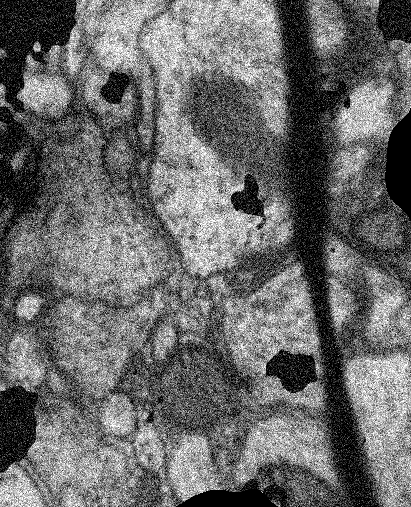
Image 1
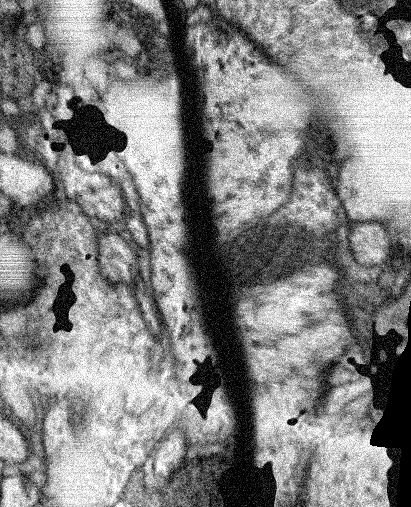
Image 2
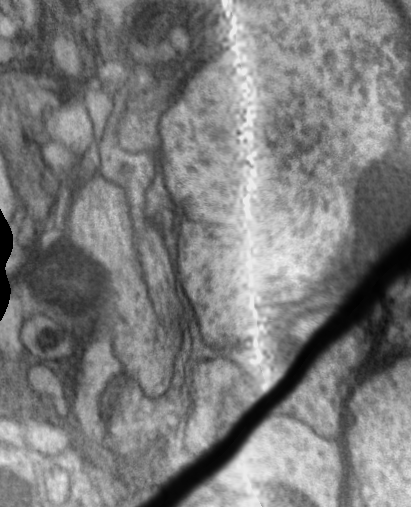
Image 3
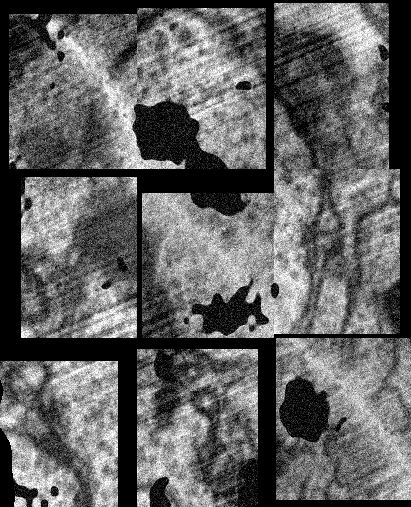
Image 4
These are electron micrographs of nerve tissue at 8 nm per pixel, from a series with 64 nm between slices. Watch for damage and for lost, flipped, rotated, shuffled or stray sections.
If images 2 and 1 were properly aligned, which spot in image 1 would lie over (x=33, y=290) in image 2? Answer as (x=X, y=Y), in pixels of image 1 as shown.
(x=49, y=207)

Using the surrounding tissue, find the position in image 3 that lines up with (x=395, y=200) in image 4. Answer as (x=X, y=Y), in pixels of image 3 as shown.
(x=94, y=174)

